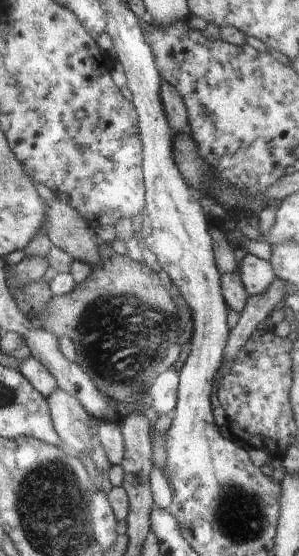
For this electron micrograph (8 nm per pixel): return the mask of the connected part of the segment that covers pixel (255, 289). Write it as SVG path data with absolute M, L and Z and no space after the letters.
M251 253L242 254L241 272L251 296L265 294L278 279L272 262Z

